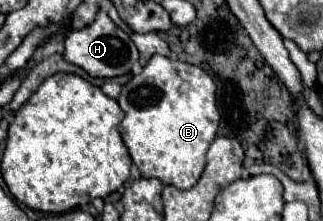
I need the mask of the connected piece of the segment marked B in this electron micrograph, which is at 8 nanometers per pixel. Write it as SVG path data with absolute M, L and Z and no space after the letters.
M153 55L149 63L143 67L143 71L139 75L133 75L129 83L123 85L123 91L117 99L119 107L125 113L119 125L119 133L141 177L145 179L155 177L163 185L173 185L177 189L189 189L199 181L205 169L205 153L211 141L215 139L215 133L219 127L215 89L217 87L213 79L203 69L183 61L171 61L163 55Z

